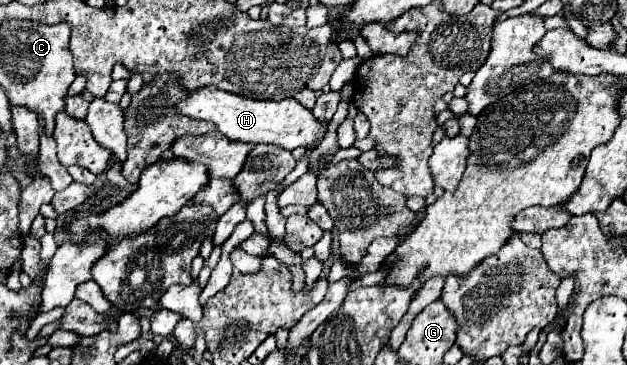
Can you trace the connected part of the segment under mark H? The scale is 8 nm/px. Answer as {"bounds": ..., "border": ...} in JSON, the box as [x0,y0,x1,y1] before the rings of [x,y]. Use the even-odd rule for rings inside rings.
{"bounds":[178,88,328,150],"border":[[[208,88],[208,90],[194,90],[190,98],[178,104],[178,112],[190,118],[214,122],[218,130],[230,140],[248,142],[248,144],[276,144],[286,150],[294,150],[298,146],[310,148],[316,142],[324,140],[328,132],[328,122],[314,118],[314,114],[294,98],[252,100],[224,90]]]}

